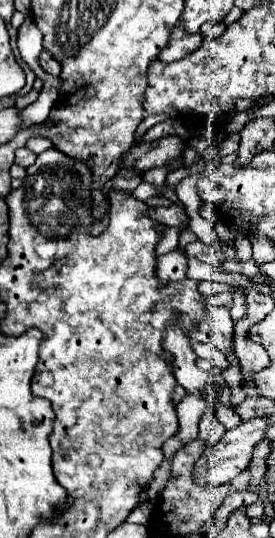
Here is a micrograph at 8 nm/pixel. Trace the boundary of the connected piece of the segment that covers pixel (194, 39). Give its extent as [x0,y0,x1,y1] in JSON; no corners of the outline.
[160,19,204,63]

